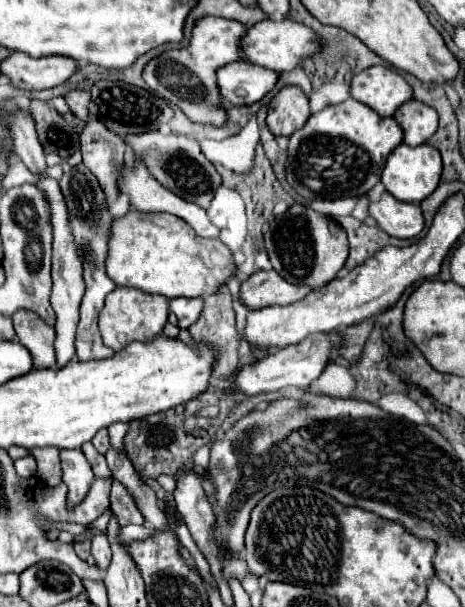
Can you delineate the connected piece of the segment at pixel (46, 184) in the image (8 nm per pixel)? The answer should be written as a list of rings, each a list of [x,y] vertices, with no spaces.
[[[42,178],[38,182],[38,188],[48,196],[50,210],[52,210],[52,226],[54,226],[54,252],[52,252],[52,308],[56,312],[56,366],[66,366],[74,358],[74,334],[78,326],[78,310],[80,310],[80,298],[84,294],[84,280],[82,280],[82,262],[76,252],[76,244],[72,242],[72,228],[68,224],[68,208],[64,204],[60,186],[52,178]]]

